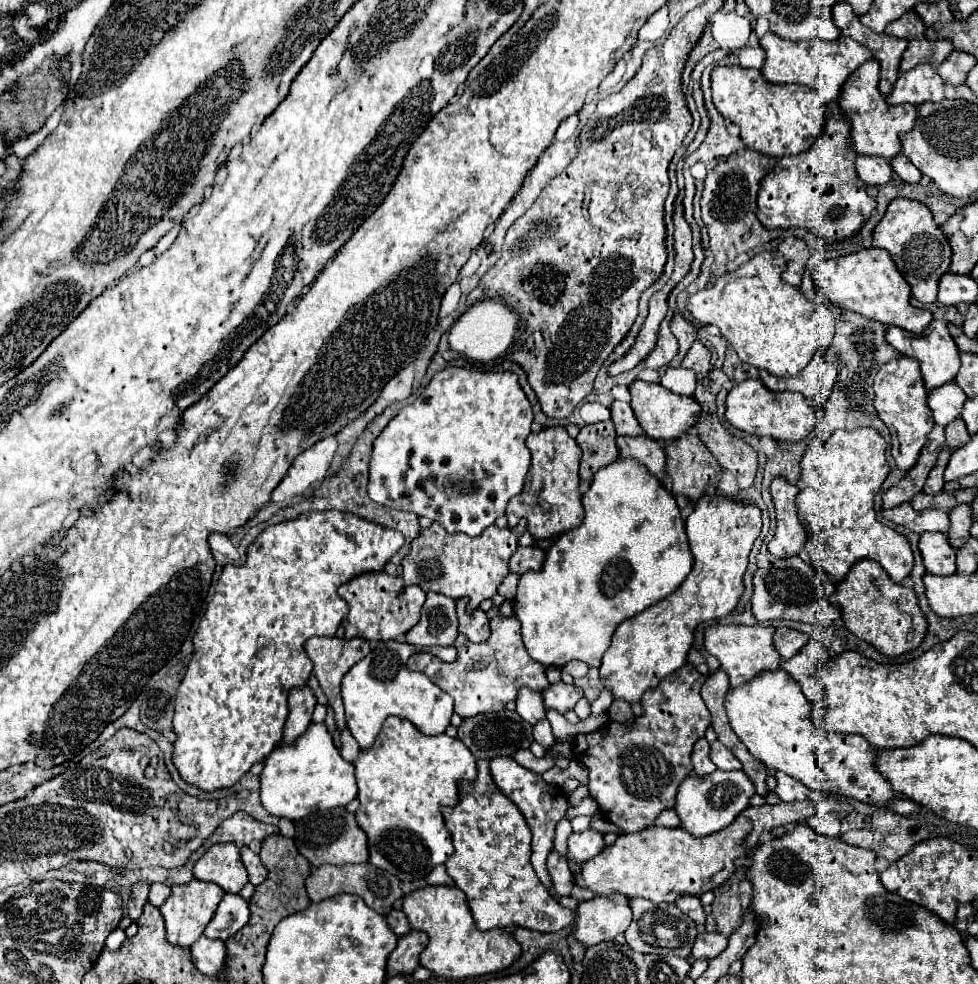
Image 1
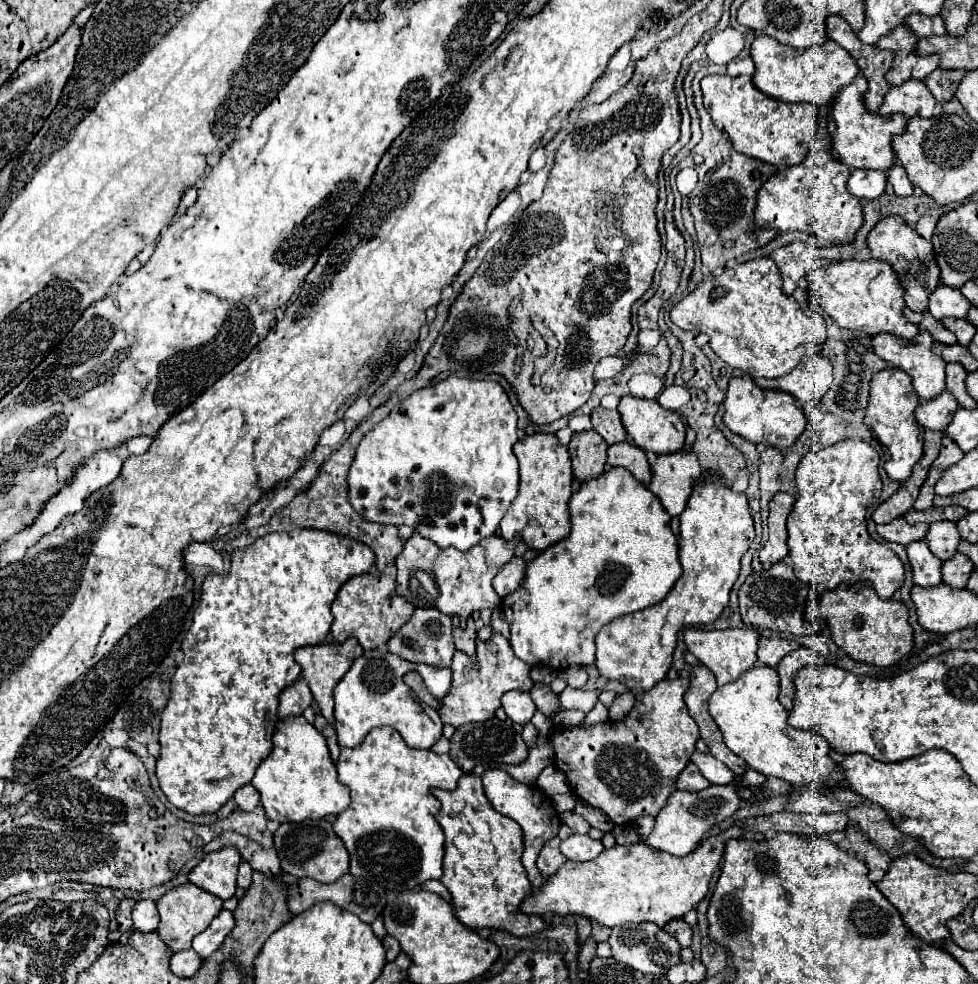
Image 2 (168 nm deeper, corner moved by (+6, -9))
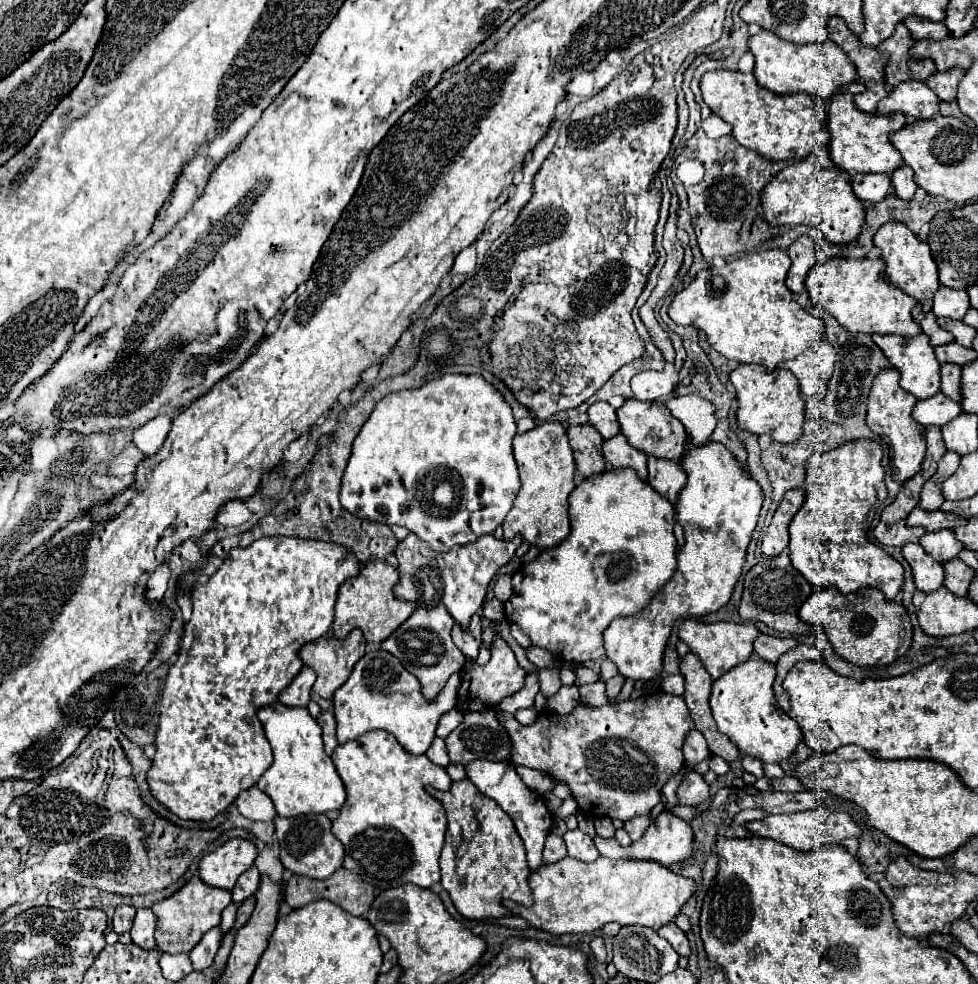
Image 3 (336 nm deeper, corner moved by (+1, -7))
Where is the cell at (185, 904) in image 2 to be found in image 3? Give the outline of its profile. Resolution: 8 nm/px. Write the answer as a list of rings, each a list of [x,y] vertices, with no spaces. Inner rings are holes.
[[[192,877],[182,889],[178,889],[174,895],[158,901],[152,905],[152,911],[158,917],[158,929],[156,929],[156,943],[166,953],[188,953],[194,949],[194,945],[202,939],[202,935],[220,925],[220,913],[224,907],[232,901],[232,893],[224,889],[216,889],[206,885],[200,877]]]

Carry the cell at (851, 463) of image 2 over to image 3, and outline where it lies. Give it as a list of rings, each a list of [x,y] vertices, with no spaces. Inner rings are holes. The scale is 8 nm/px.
[[[872,439],[848,441],[846,445],[840,445],[838,449],[832,449],[832,451],[820,453],[820,455],[812,455],[812,457],[808,459],[808,471],[806,471],[806,485],[808,485],[808,491],[806,491],[804,505],[800,507],[800,511],[794,515],[794,519],[792,519],[792,523],[790,523],[790,545],[788,545],[788,549],[790,549],[790,559],[792,559],[794,569],[798,569],[798,571],[810,581],[812,586],[817,588],[838,587],[838,591],[840,591],[842,595],[854,593],[854,591],[858,591],[858,589],[862,589],[862,587],[878,587],[878,589],[884,591],[884,595],[886,595],[888,601],[892,601],[892,599],[896,597],[896,593],[900,591],[900,587],[902,587],[902,583],[904,583],[904,567],[902,567],[894,557],[890,557],[880,545],[868,541],[868,535],[866,535],[869,529],[866,528],[868,513],[870,513],[870,507],[872,507],[872,505],[876,503],[876,499],[878,499],[876,487],[884,481],[884,467],[880,465],[880,461],[882,461],[882,447],[880,447],[876,441],[872,441]]]

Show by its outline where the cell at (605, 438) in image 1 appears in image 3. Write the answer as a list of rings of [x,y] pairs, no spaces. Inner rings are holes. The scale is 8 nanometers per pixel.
[[[570,425],[568,427],[570,447],[574,451],[576,469],[584,477],[598,475],[606,469],[604,453],[602,453],[602,435],[592,425]]]

